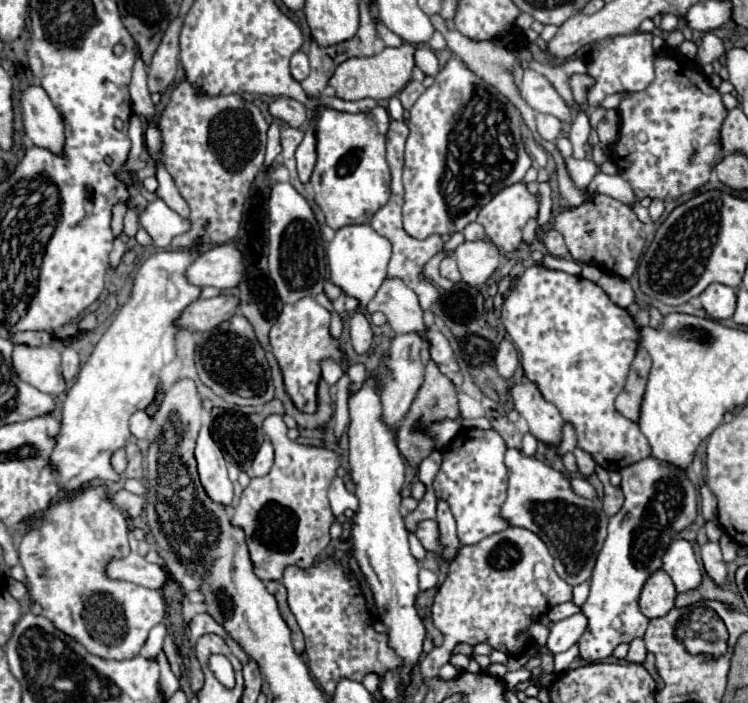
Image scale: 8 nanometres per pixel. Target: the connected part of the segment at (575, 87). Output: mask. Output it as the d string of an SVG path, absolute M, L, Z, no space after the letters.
M573 75L571 79L569 79L569 85L571 85L571 91L573 91L573 97L575 97L575 101L583 107L583 109L587 109L587 89L593 85L593 79L589 77L589 75Z

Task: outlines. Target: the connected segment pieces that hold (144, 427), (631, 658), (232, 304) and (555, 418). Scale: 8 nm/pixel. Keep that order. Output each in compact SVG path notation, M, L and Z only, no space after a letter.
M137 411L137 413L131 417L129 425L131 425L131 433L133 433L137 439L145 439L145 435L147 435L147 431L149 431L149 427L151 427L151 417L149 417L145 411Z
M635 639L635 641L631 641L629 653L627 653L625 659L627 659L629 663L643 663L643 661L645 661L645 655L647 655L647 649L645 649L643 639Z
M235 293L217 295L213 299L199 299L187 307L179 317L179 325L193 331L211 331L219 323L231 319L239 311L239 297Z
M535 383L513 385L511 397L513 397L515 409L527 421L529 433L543 445L557 447L563 437L563 433L561 433L563 417L555 405L547 403L541 397L537 385Z

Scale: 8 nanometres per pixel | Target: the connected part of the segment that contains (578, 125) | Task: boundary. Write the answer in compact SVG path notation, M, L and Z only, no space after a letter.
M579 113L577 119L573 121L573 127L571 127L571 133L569 133L569 139L573 143L573 157L577 157L577 159L585 157L587 137L589 137L589 121L587 121L585 113Z

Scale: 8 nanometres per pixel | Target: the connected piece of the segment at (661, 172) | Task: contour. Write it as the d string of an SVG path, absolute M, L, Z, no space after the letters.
M657 55L655 75L655 81L645 91L629 93L631 97L625 97L617 107L621 127L619 139L611 147L615 151L613 157L617 159L615 165L619 167L619 175L631 183L637 199L665 199L667 195L677 199L685 193L693 193L695 189L703 187L709 181L711 169L723 159L719 131L723 119L727 117L727 109L721 101L721 93L711 87L703 71L689 61L685 65L677 59L677 55Z

